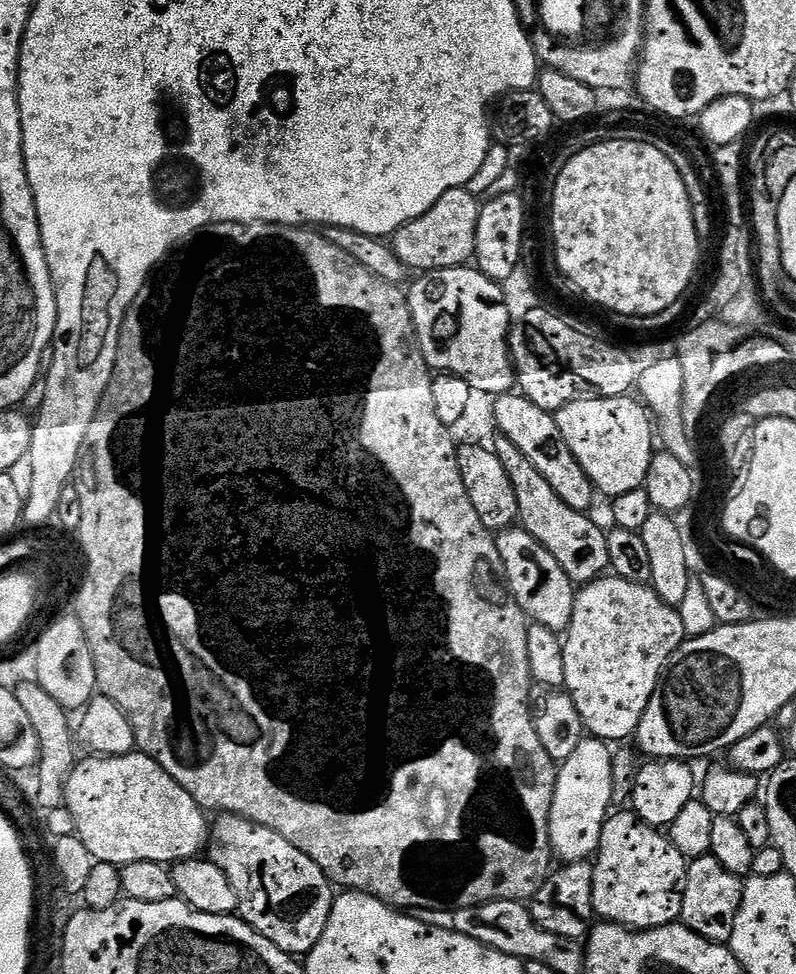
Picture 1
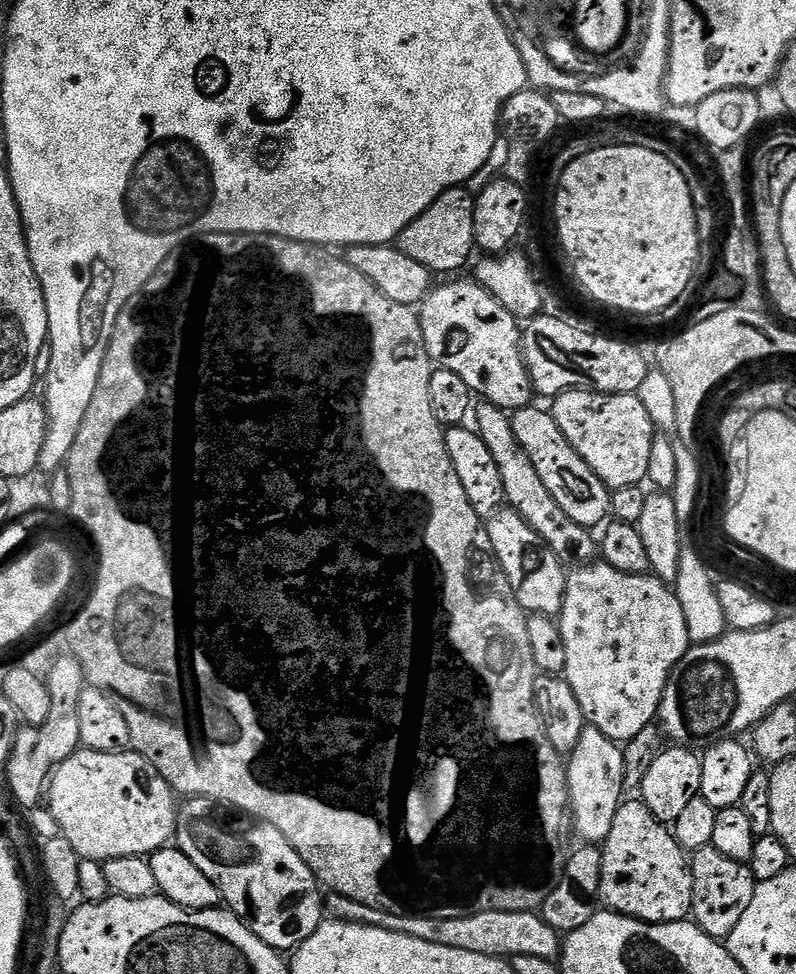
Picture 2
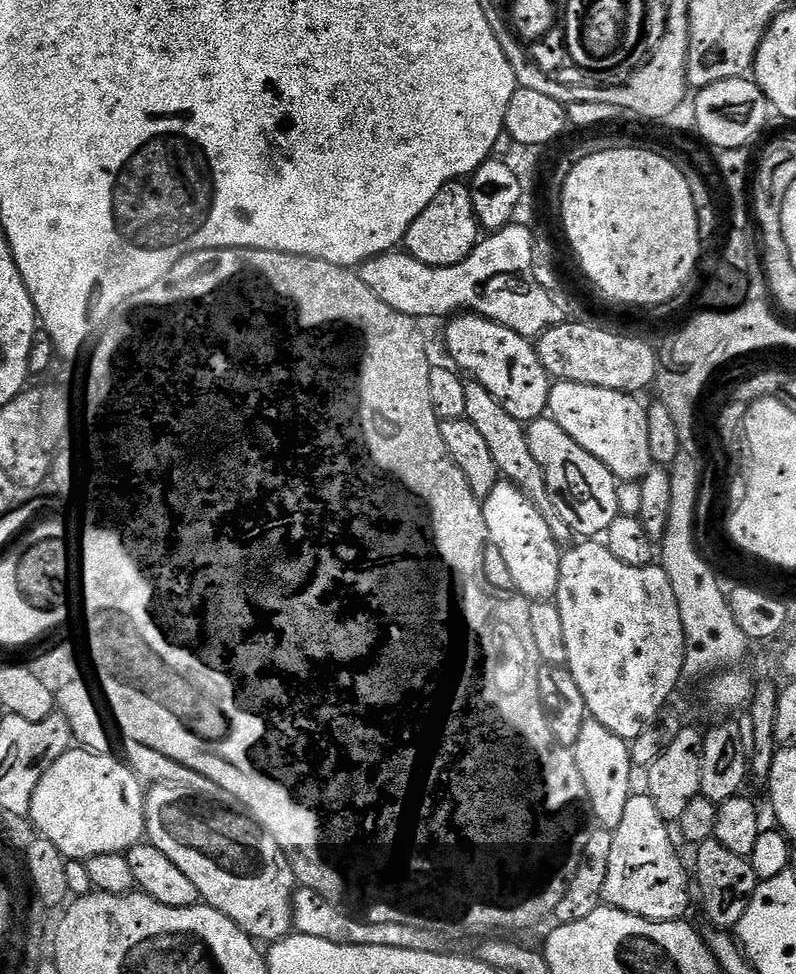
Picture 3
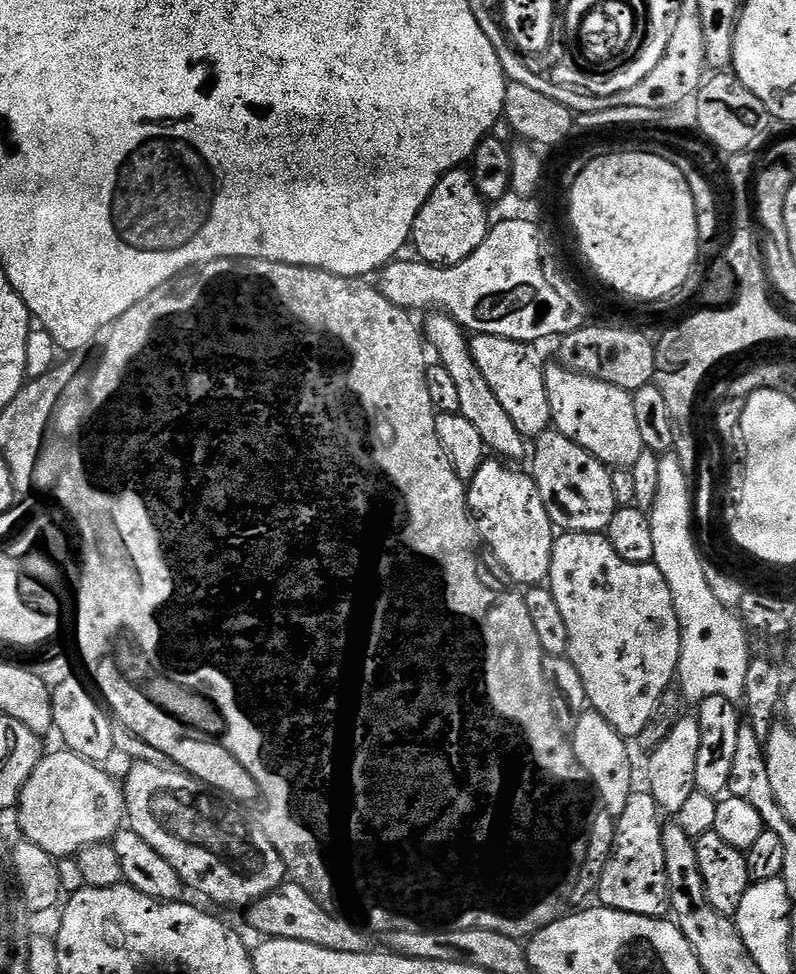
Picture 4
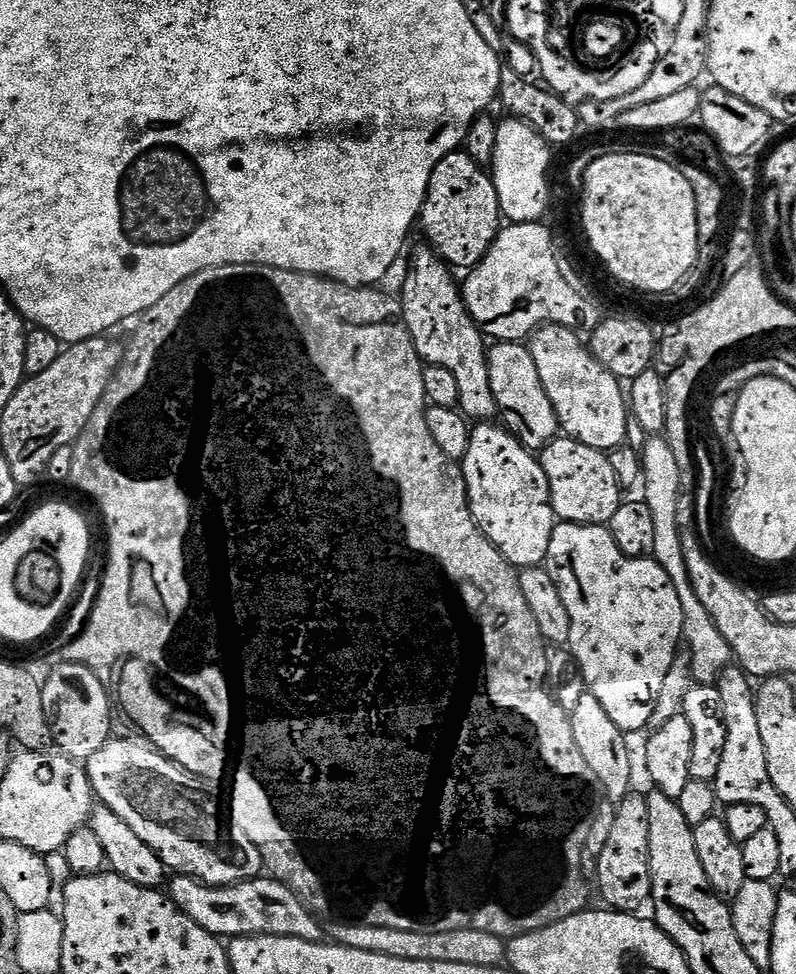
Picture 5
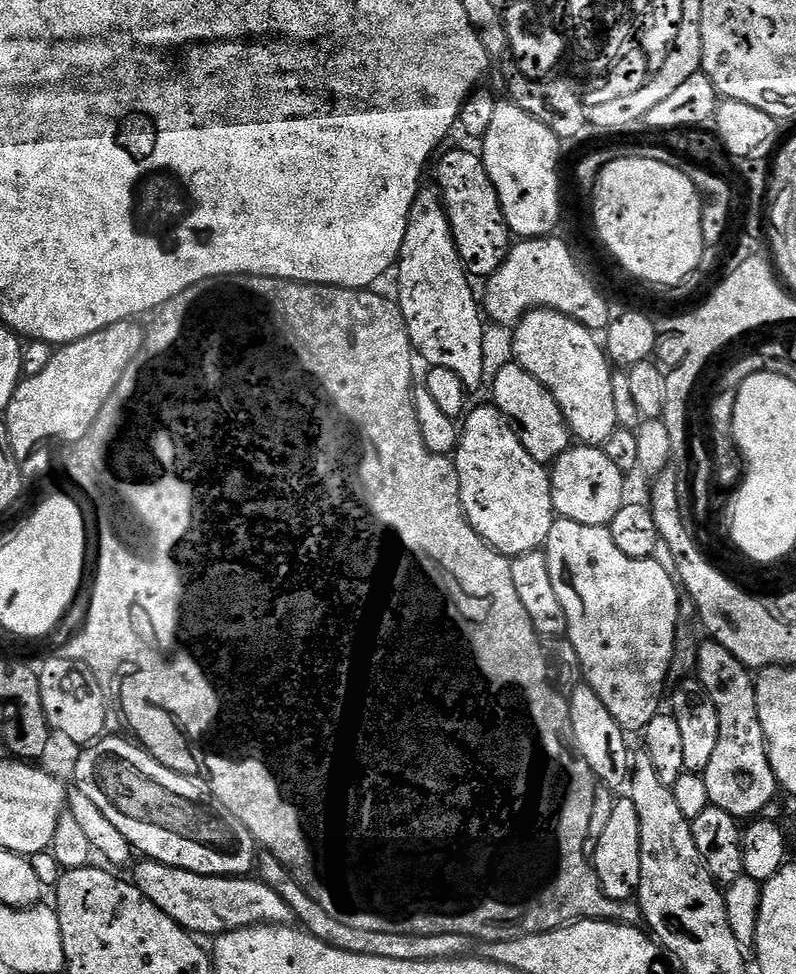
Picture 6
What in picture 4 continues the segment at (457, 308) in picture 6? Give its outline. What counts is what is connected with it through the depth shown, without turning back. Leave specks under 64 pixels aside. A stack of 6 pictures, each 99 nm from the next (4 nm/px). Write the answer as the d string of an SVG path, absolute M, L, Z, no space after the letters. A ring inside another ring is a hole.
M432 314L428 317L429 320L422 324L422 332L427 343L436 347L435 359L446 370L450 370L450 378L458 390L459 412L477 428L478 434L482 434L482 442L489 453L500 458L522 455L526 437L518 430L518 426L514 426L514 422L510 422L510 414L502 410L502 402L498 402L494 390L490 390L490 382L482 378L482 370L478 370L474 362L465 330L447 314Z

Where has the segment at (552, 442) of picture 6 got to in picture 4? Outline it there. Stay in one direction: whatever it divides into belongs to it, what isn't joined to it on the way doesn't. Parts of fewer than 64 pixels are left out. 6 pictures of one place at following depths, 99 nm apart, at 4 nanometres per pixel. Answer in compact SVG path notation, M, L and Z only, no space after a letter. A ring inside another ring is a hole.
M473 335L470 347L478 370L482 370L482 378L490 382L490 390L494 390L498 402L502 402L502 410L510 414L510 422L518 426L521 434L526 438L535 438L549 431L552 411L544 381L546 360L540 357L540 348L535 343L486 335Z

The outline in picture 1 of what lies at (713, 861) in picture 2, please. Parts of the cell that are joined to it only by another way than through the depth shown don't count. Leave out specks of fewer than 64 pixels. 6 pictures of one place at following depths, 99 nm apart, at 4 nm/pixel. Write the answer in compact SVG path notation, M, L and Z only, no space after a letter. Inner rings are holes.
M711 854L700 856L691 861L688 873L684 879L684 897L682 898L682 910L680 920L694 934L706 938L715 944L731 945L734 934L734 918L738 918L738 910L742 906L745 881L739 876L730 874L718 858Z

